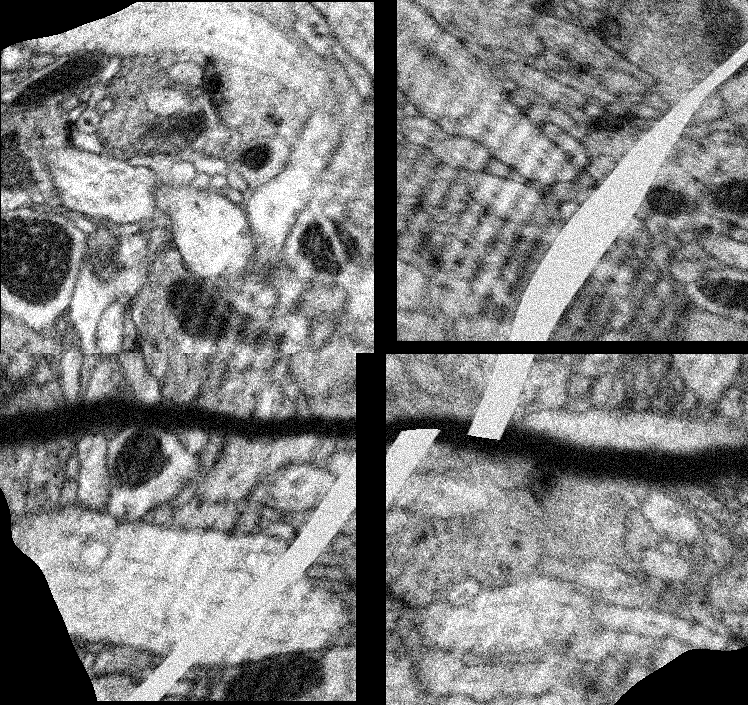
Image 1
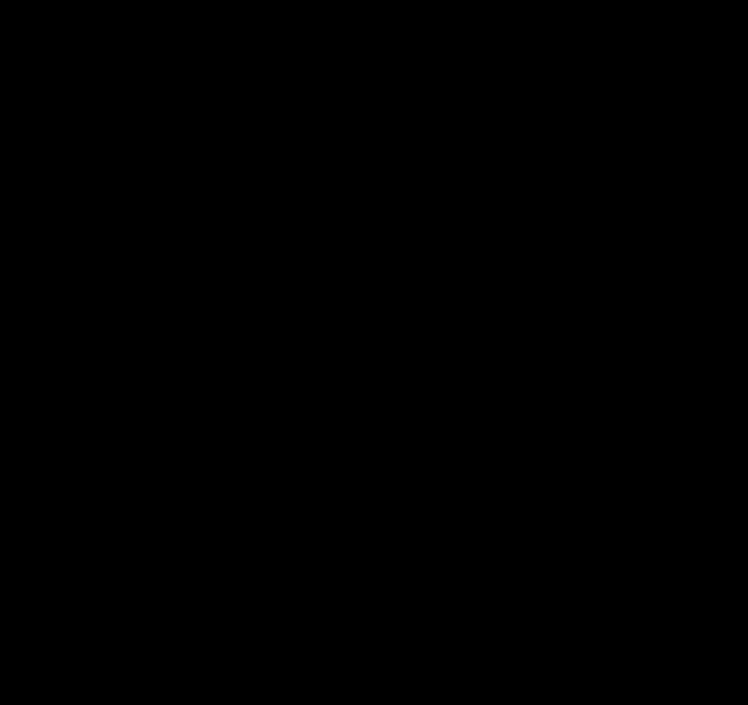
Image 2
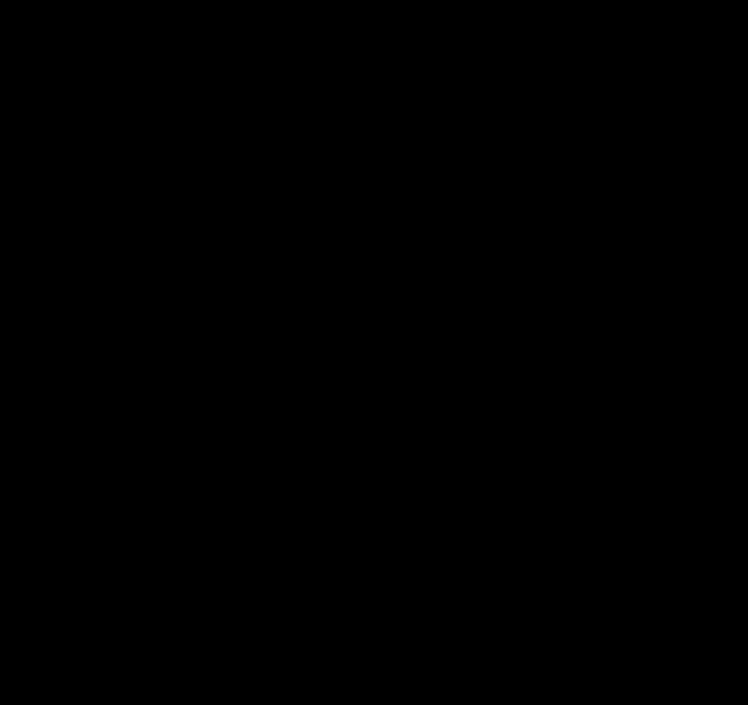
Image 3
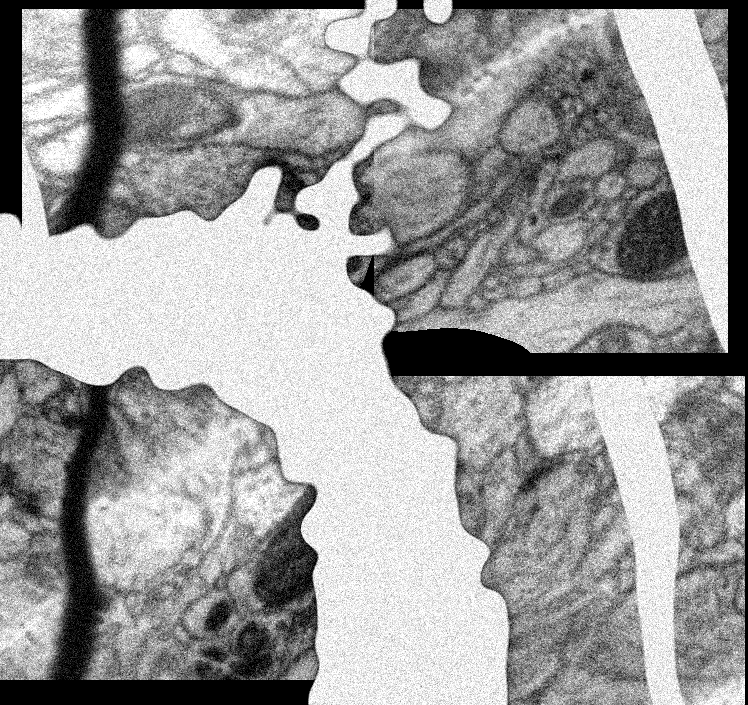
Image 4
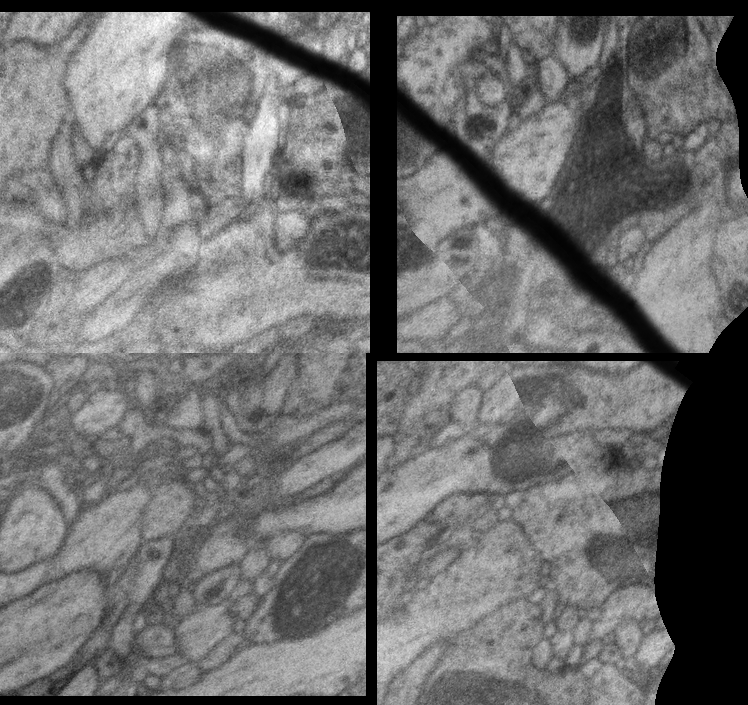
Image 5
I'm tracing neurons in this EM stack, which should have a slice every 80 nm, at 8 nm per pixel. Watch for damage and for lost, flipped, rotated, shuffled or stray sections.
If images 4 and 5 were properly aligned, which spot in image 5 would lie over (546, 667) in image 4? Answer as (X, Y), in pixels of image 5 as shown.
(157, 336)

